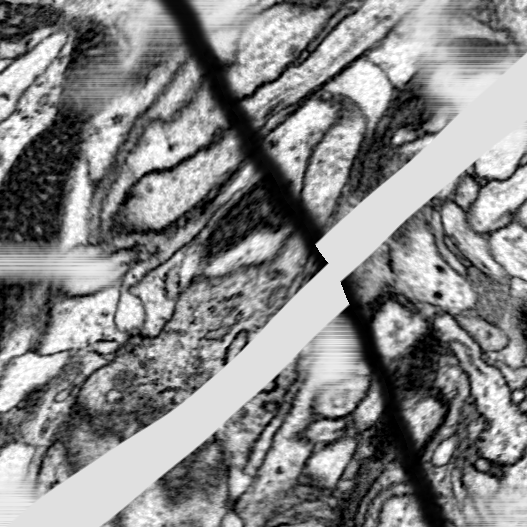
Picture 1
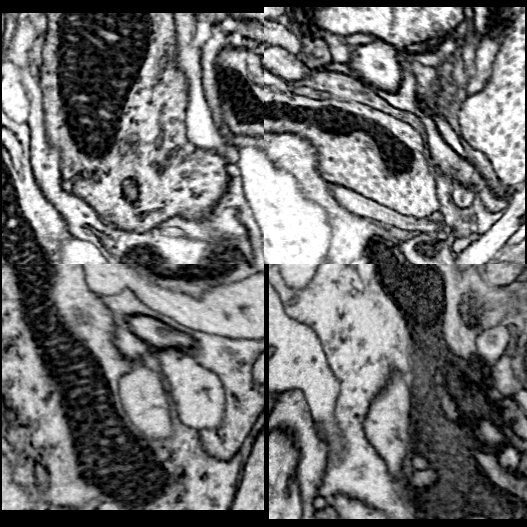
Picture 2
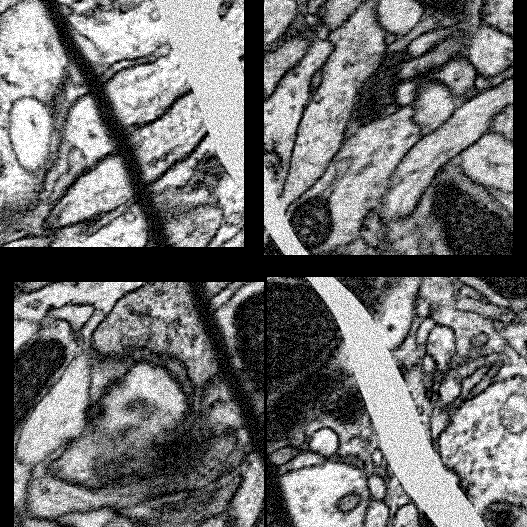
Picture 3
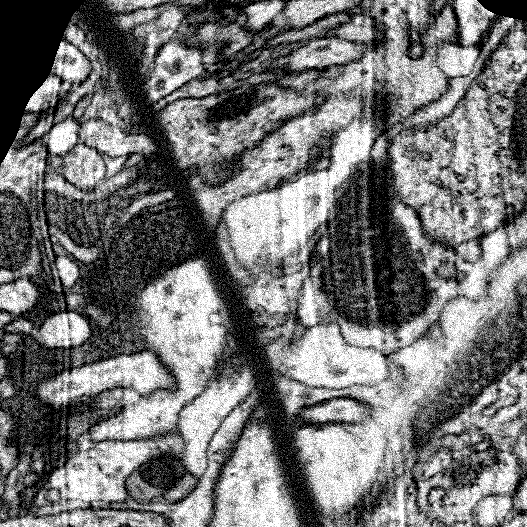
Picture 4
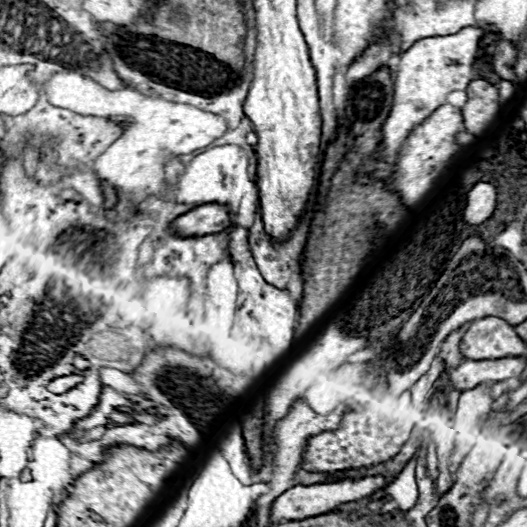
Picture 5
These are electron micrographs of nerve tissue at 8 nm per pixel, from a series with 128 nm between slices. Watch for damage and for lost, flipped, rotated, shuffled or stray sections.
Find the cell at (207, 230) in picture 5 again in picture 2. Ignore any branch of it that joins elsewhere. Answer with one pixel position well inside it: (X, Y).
(160, 334)

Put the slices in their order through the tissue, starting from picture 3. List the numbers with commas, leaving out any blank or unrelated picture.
3, 1, 2, 4, 5

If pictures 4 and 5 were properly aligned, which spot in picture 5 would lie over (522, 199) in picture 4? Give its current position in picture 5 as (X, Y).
(88, 446)

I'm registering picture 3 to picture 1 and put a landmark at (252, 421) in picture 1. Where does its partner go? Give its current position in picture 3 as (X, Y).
(202, 377)

